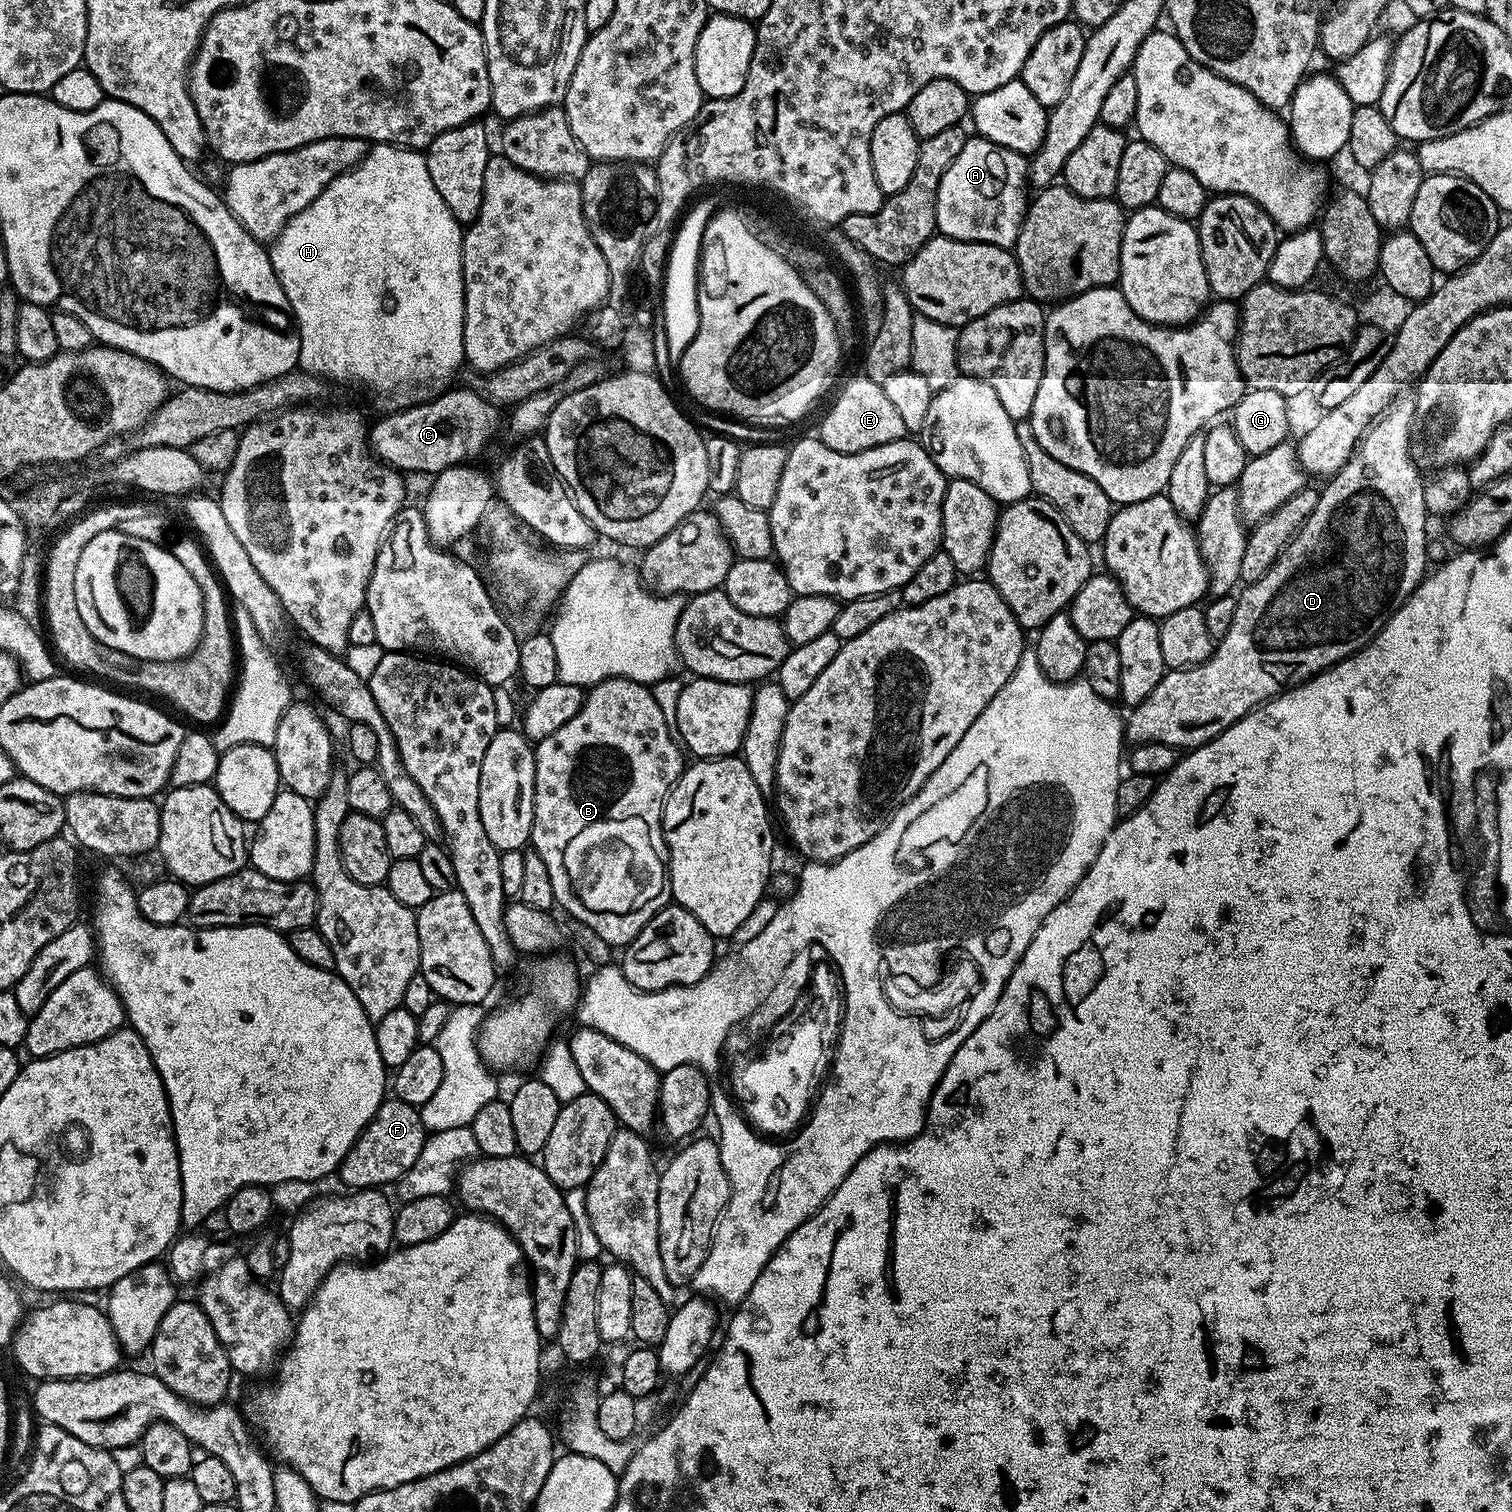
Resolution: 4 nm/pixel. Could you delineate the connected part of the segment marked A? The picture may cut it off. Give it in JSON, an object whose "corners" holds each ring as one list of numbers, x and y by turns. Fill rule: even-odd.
{"corners":[[979,134,973,135,966,146,962,146,962,154,950,162,950,170,942,174,936,199,937,233,962,242,982,242,1011,249,1030,203,1029,197,1024,197,1028,166,1029,161,1021,153,998,146]]}

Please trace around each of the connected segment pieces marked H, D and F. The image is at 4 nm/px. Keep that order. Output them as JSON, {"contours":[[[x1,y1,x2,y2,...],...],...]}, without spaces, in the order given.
{"contours":[[[372,144,362,163,331,180,326,190,322,190,322,194,318,194,318,198,314,198,314,202,306,206,306,210,291,216,280,235,270,244,274,274,286,294,288,307,294,317,294,328,300,338,299,367,332,382,353,380,356,384,365,384,372,392,384,392,385,409,388,410,411,408,413,404,431,400,433,390,447,385,447,380,459,370,460,364,462,368,465,363,463,249,462,225,454,218,454,214,450,214,446,202,442,202,442,194,434,190,434,182,430,182,430,170,424,156,411,148,397,148,395,144]],[[1401,394,1391,406,1384,409,1379,419,1364,433,1363,440,1360,441,1347,464,1344,464,1342,470,1338,470,1336,475,1325,483,1328,485,1320,492,1318,506,1314,506,1314,514,1306,518,1306,522,1300,527,1299,534,1282,550,1274,566,1270,566,1270,570,1266,570,1266,574,1258,578,1258,582,1243,585,1244,593,1236,596,1234,622,1230,622,1230,630,1226,630,1226,634,1219,637,1211,658,1201,664,1194,664,1191,668,1165,671,1162,682,1158,682,1158,686,1150,690,1148,697,1129,711,1132,713,1126,716,1124,734,1133,745,1162,742,1177,750,1191,750,1199,744,1210,742,1215,736,1234,726,1234,722,1238,722,1252,709,1259,708,1260,705,1273,700,1290,688,1305,684,1319,672,1325,672,1327,668,1333,668,1338,662,1350,658,1356,652,1361,652,1383,630,1384,623,1411,598,1412,591,1419,586,1426,575,1424,567,1428,564,1427,528,1428,520,1430,521,1430,513,1424,501,1425,481,1420,480,1421,469,1417,468,1412,460,1412,423,1415,409,1415,399,1411,395]],[[395,1096,385,1099,357,1138,355,1146,347,1152,338,1169,338,1177,350,1190,377,1189,390,1182,397,1183,422,1152,427,1137,427,1128,415,1105,402,1102]]]}

